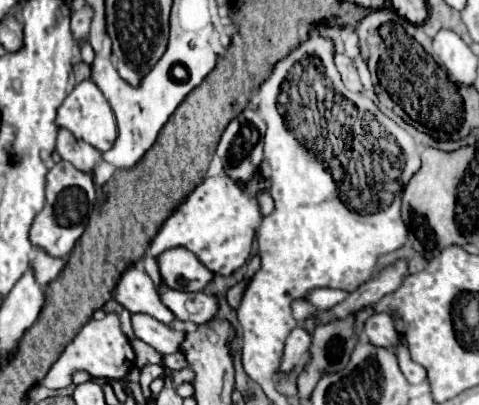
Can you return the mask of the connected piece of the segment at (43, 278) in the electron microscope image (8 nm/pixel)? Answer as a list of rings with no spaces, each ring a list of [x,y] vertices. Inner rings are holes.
[[[36,251],[32,257],[32,267],[36,271],[36,281],[40,285],[48,285],[50,281],[54,281],[60,275],[60,271],[64,269],[64,265],[66,265],[66,259],[52,257],[44,251]]]

